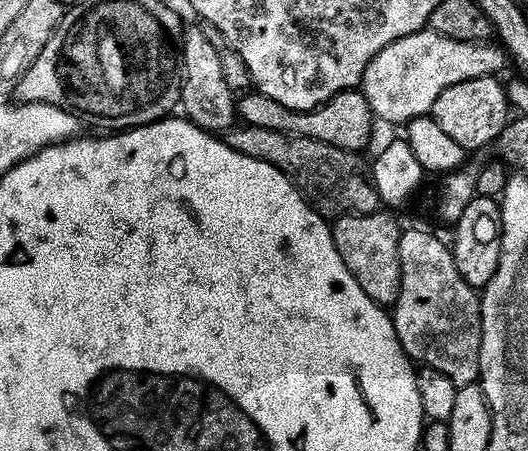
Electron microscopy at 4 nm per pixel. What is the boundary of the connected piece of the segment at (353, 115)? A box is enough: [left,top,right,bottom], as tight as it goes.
[236,90,371,153]

